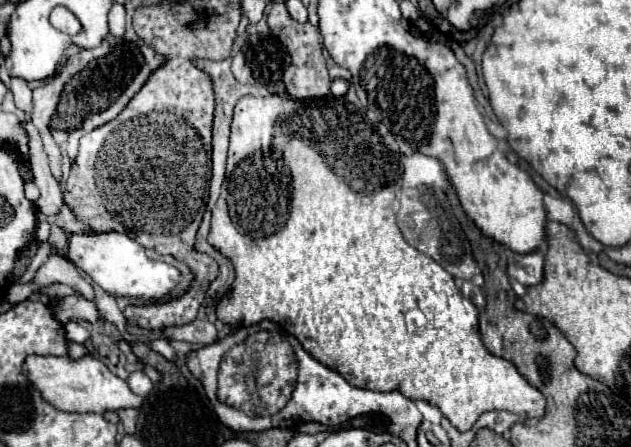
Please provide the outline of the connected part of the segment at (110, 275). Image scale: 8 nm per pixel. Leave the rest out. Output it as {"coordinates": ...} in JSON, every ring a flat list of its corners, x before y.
{"coordinates":[[79,232,69,236,69,254,67,258,85,270,95,284,99,284,107,294,119,298,143,298,159,300,175,290,181,282,181,270,163,260,151,260,145,256,141,244,137,244,127,234,119,232]]}

